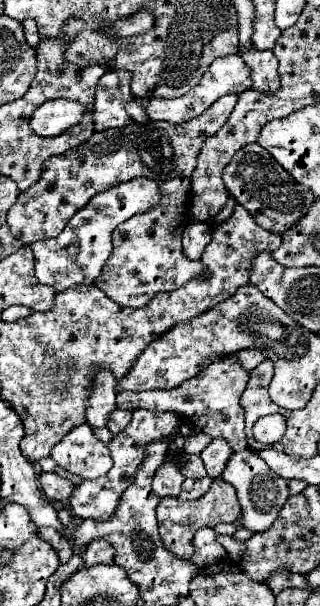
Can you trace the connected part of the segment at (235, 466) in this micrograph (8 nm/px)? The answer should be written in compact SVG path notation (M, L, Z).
M252 450L234 452L232 460L228 460L226 470L222 472L222 478L236 488L236 494L238 494L238 500L242 506L242 526L246 526L254 532L268 530L272 526L274 518L278 516L280 508L284 506L286 498L290 496L288 480L284 480L282 476L272 472L272 468L268 468L268 464L264 460L260 460L256 456L256 452L252 452Z

